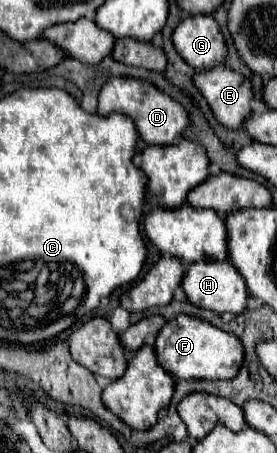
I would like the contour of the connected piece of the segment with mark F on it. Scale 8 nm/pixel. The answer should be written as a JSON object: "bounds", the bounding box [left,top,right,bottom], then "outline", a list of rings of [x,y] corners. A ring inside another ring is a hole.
{"bounds":[155,315,243,383],"outline":[[[179,315],[165,323],[155,339],[157,363],[169,373],[177,383],[191,379],[233,379],[243,363],[243,347],[235,335],[229,335],[207,321]]]}

